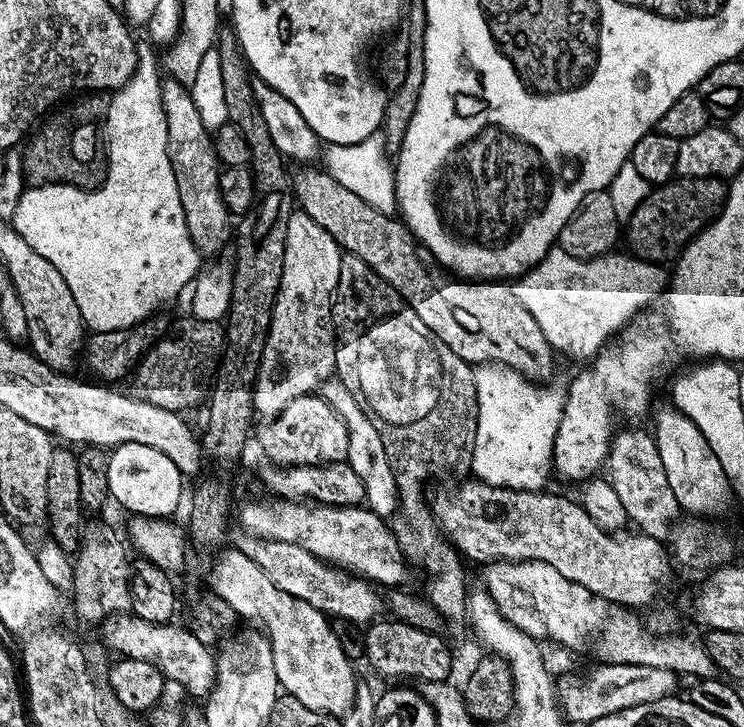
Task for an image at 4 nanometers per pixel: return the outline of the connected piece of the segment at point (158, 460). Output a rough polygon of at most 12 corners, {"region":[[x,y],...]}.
{"region":[[138,442],[108,457],[108,494],[140,518],[180,504],[178,466]]}

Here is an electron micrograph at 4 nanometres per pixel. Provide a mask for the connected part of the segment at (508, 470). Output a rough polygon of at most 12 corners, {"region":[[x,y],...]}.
{"region":[[478,364],[471,475],[538,492],[565,389]]}

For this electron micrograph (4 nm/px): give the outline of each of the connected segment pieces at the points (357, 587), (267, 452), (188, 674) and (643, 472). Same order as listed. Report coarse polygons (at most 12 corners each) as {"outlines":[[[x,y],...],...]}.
{"outlines":[[[237,531],[234,547],[329,618],[367,626],[380,600],[294,542]],[[319,394],[294,398],[260,432],[285,468],[348,459],[346,422]],[[131,614],[103,621],[121,657],[154,662],[207,697],[216,657],[187,627]],[[613,435],[606,468],[629,521],[669,537],[681,509],[655,437]]]}

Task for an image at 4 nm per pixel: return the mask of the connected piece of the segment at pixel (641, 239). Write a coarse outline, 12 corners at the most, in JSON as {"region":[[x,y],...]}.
{"region":[[718,176],[653,187],[627,251],[661,266],[720,215]]}

